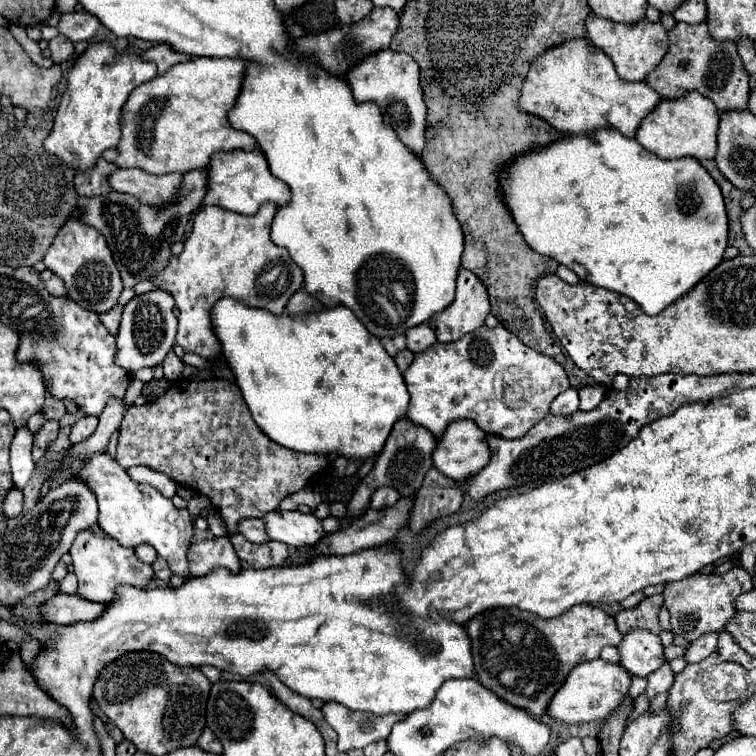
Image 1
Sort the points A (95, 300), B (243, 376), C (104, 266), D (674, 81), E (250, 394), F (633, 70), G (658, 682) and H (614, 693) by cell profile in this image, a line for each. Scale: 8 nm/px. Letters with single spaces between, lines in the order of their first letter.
A C
B E
D
F
G
H

